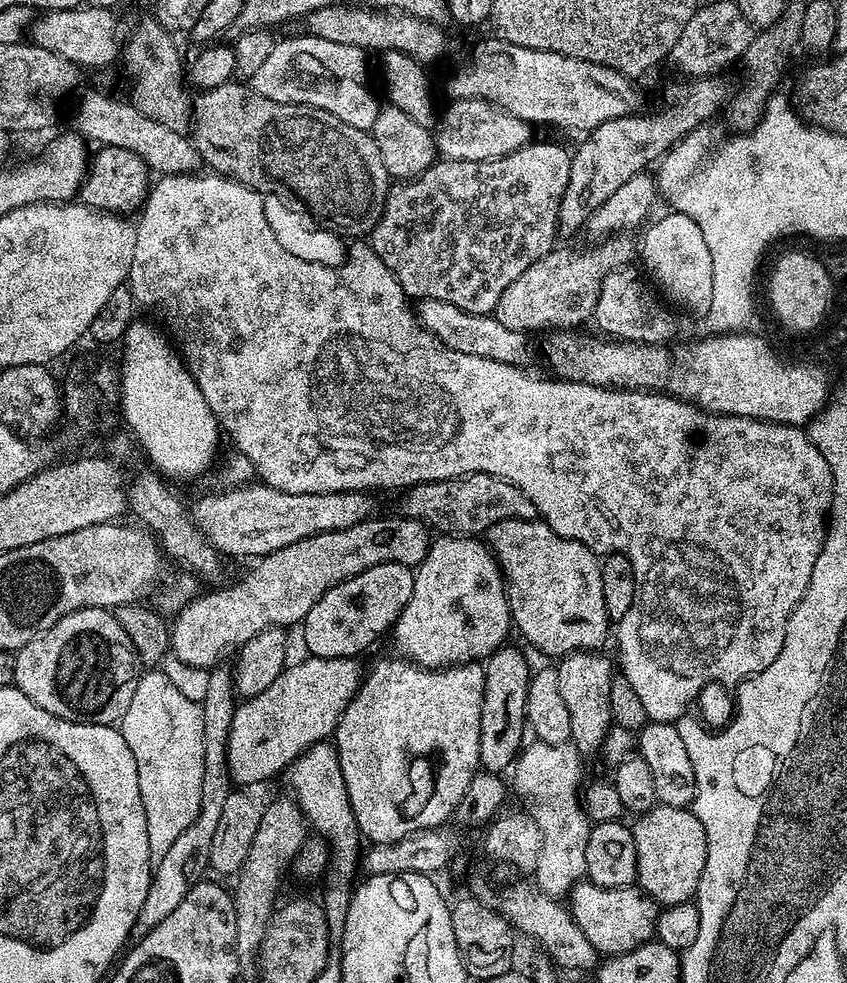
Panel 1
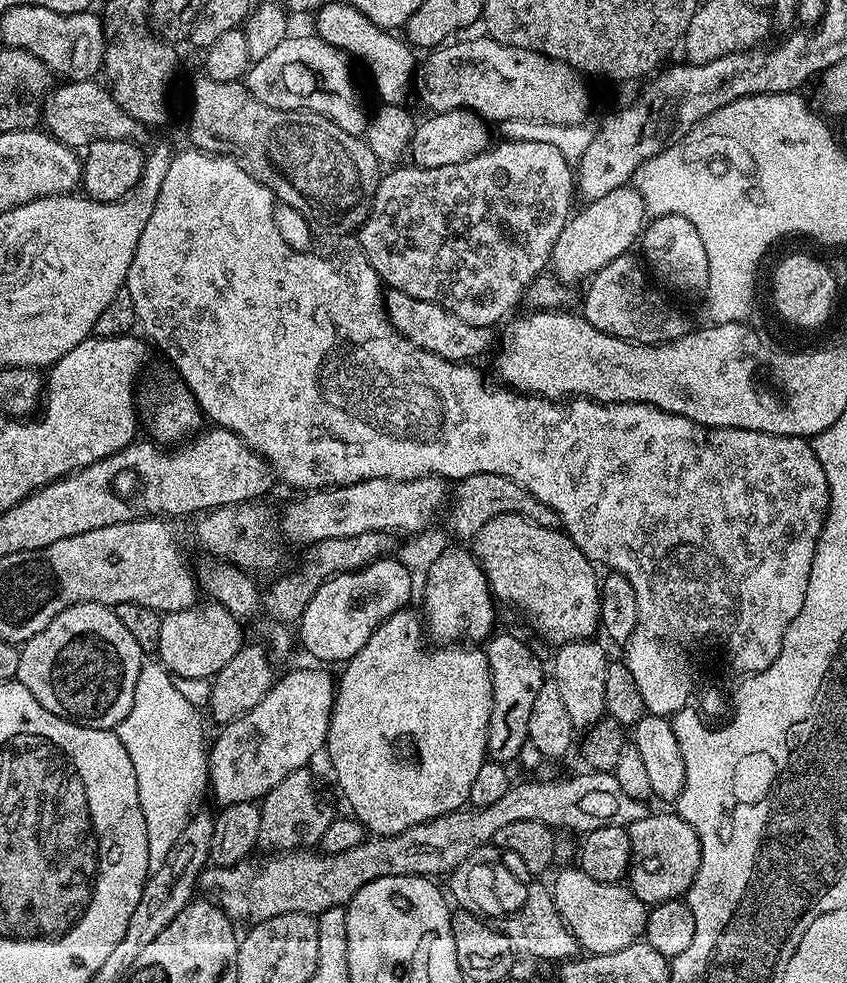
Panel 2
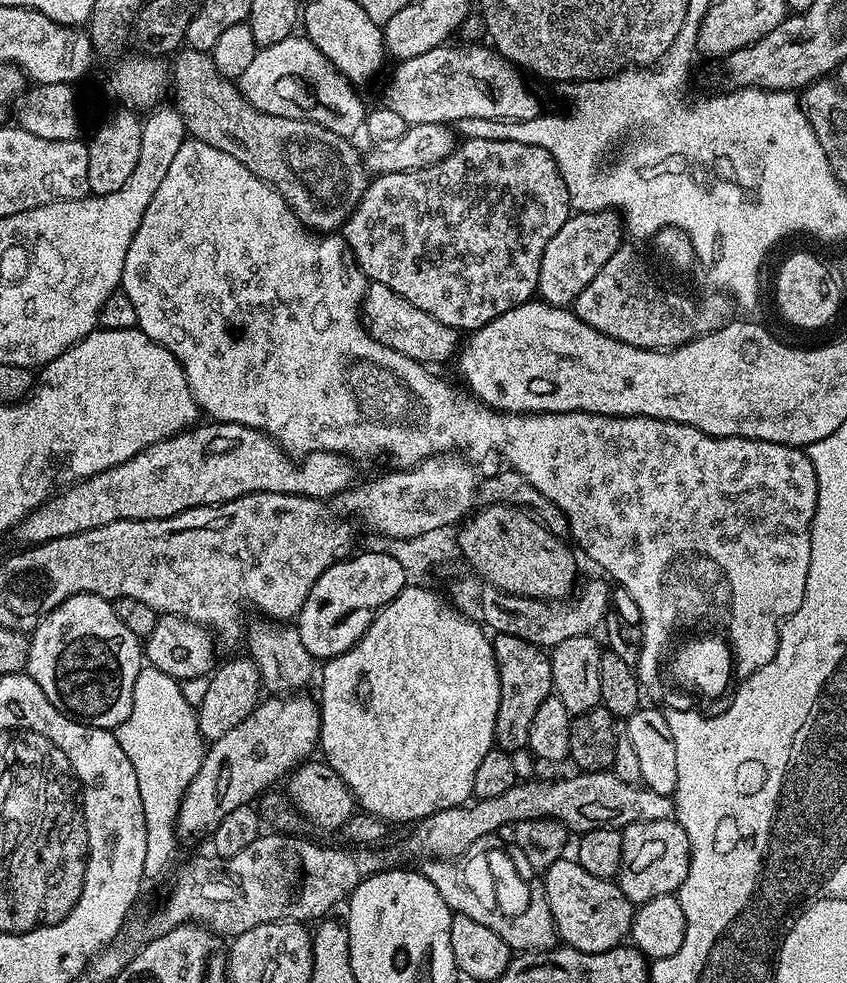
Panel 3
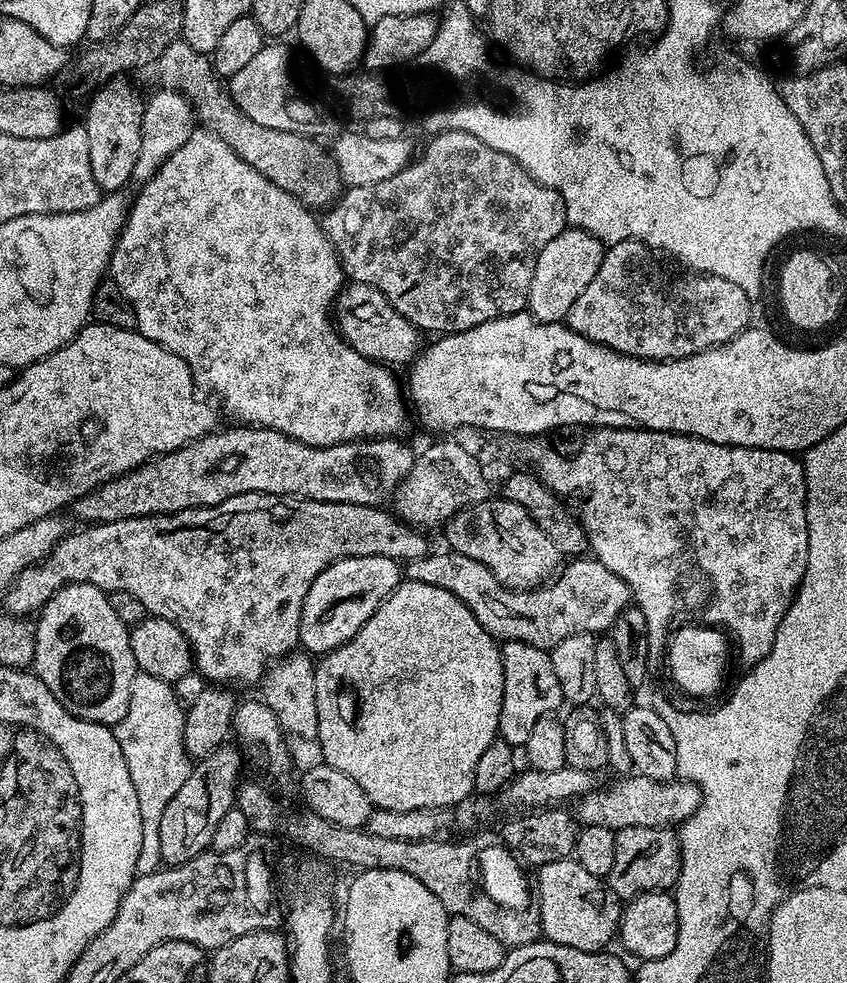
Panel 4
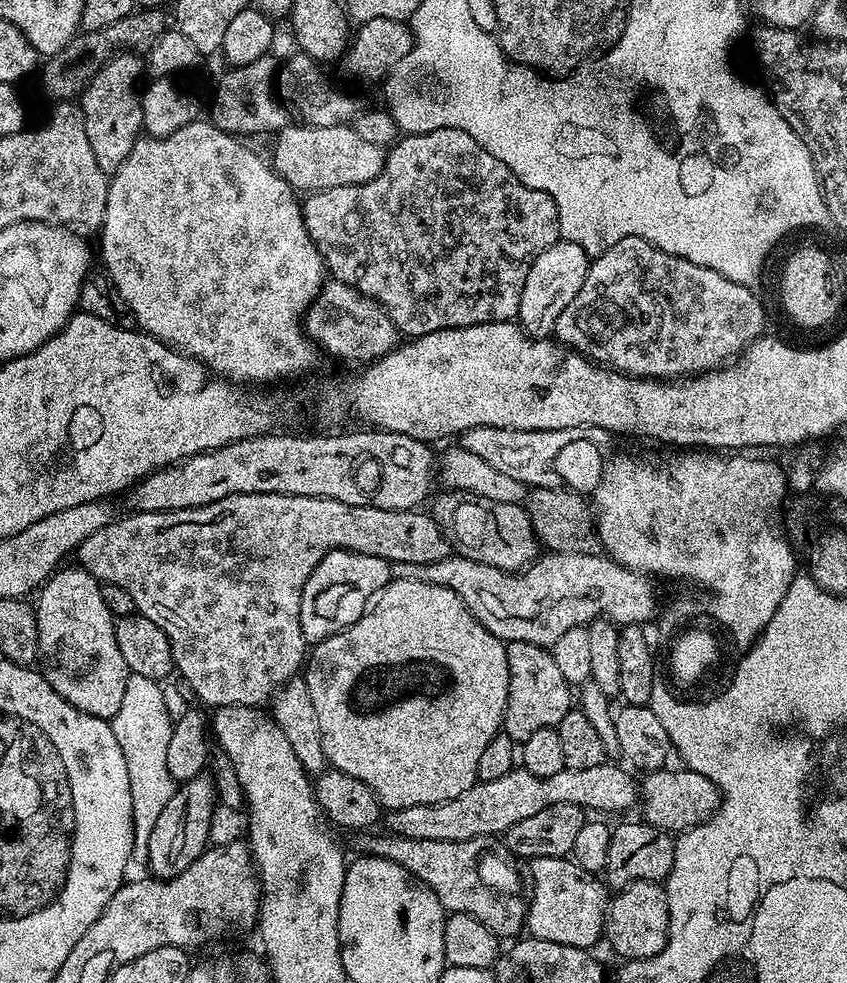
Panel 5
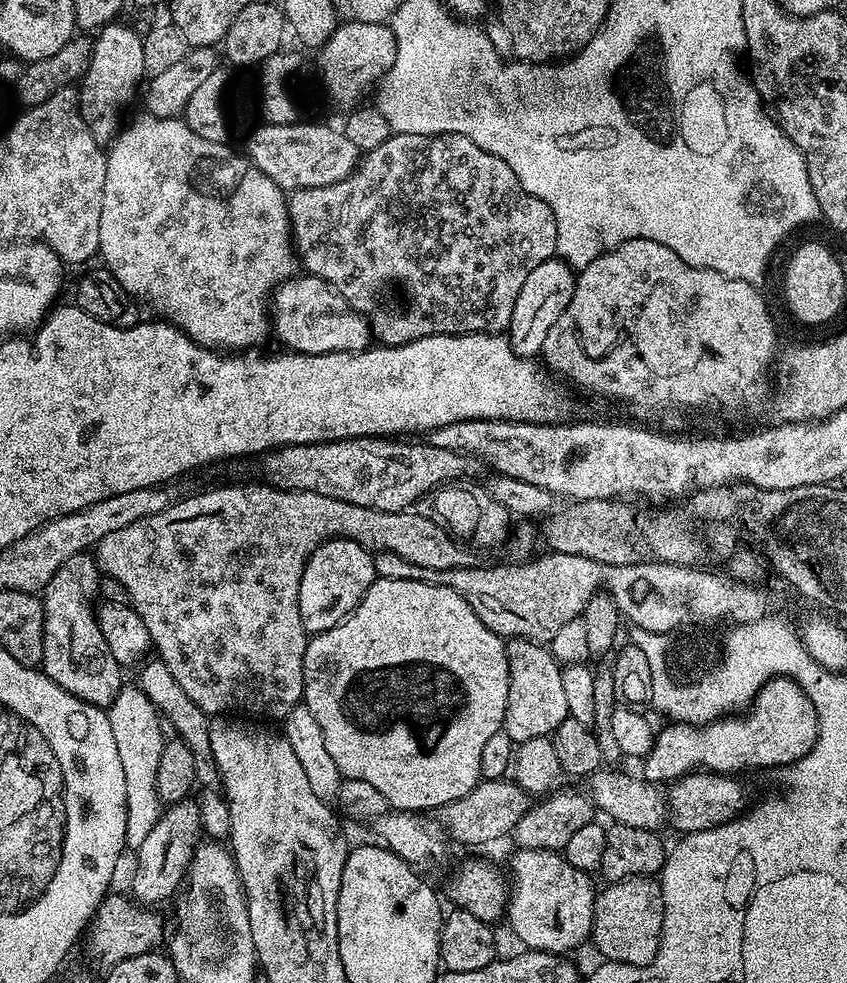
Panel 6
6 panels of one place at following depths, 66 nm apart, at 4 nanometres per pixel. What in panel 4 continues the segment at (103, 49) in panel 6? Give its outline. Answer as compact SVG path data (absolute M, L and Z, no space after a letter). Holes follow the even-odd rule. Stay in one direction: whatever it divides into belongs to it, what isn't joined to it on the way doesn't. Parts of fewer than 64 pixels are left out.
M113 78L93 92L96 93L88 104L88 117L82 120L90 142L90 170L101 193L118 192L127 189L128 180L134 177L134 166L138 162L144 137L142 118L145 101L136 97L135 90L124 78Z

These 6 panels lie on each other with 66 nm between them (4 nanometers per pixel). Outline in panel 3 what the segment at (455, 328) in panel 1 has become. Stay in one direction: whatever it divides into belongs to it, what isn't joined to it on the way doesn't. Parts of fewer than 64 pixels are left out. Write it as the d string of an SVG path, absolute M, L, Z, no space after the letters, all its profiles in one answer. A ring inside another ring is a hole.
M369 283L362 305L362 319L364 327L375 340L425 366L437 366L450 356L455 357L462 344L462 336L457 329L438 322L438 318L430 318L426 310L418 310L414 302L406 302L406 298L402 298L402 294L394 294L390 286Z

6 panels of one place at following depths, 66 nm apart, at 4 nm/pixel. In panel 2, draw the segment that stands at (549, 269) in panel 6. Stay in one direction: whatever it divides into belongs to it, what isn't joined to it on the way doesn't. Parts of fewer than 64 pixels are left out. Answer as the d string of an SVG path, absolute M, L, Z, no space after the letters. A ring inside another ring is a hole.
M631 185L615 188L602 198L591 200L584 209L569 217L552 251L550 268L565 284L585 281L614 258L627 255L639 241L646 222L647 208L639 189Z

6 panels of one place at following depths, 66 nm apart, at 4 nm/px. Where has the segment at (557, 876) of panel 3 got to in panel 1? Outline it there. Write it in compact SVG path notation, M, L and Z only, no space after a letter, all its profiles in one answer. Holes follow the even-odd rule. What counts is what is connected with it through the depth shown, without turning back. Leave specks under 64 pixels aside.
M581 882L573 886L566 904L582 934L590 938L590 946L608 958L621 956L653 939L656 935L656 920L661 913L656 901L636 886L603 888L597 884Z

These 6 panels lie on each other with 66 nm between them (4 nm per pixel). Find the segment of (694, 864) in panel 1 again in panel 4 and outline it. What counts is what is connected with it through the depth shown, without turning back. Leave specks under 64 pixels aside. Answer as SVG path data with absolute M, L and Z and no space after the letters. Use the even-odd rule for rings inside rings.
M630 826L622 828L616 832L616 841L614 842L614 866L610 866L610 874L606 878L608 887L614 890L614 894L621 898L631 898L642 892L663 892L672 890L676 887L676 880L680 877L680 838L672 828L655 828L654 826Z

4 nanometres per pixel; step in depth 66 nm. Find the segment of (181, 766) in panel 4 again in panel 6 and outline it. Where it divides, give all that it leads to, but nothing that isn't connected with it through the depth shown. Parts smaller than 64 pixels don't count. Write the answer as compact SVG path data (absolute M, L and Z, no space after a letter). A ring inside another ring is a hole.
M125 683L114 702L106 709L110 718L110 730L114 730L114 743L118 746L118 759L122 762L122 775L126 778L126 838L125 845L135 850L142 846L154 822L158 822L162 801L156 789L158 758L166 743L166 735L160 729L162 717L135 683Z

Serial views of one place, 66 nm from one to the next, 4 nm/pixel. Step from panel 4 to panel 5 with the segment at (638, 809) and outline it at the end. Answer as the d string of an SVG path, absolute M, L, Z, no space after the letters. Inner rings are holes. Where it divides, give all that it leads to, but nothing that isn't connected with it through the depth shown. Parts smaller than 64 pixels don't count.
M665 766L659 771L649 771L638 784L638 808L644 811L643 823L653 824L669 834L689 832L694 826L705 824L720 806L720 791L710 778L690 769L677 766L671 772Z

